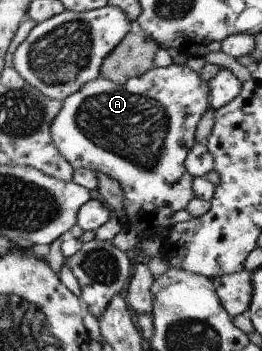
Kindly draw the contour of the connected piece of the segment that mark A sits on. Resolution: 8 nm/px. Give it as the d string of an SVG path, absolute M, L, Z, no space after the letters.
M185 64L153 67L141 76L130 78L125 84L97 78L62 102L50 128L51 136L61 156L74 169L91 169L116 180L124 194L125 227L135 230L141 240L154 239L164 228L173 228L172 214L185 209L194 197L194 177L186 169L185 161L197 143L195 130L201 116L207 112L208 96L208 83Z

